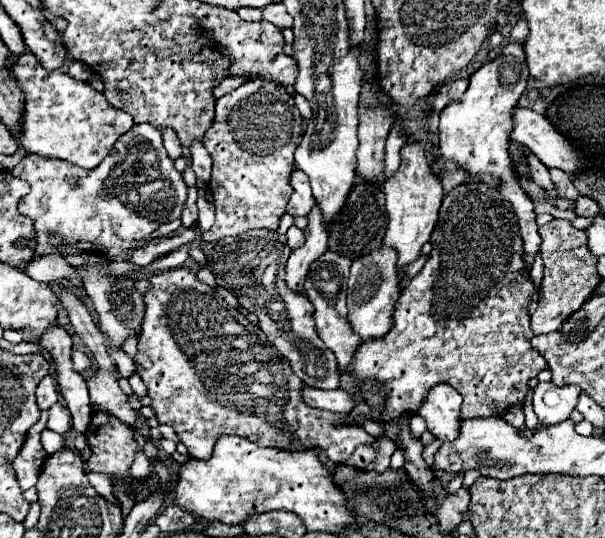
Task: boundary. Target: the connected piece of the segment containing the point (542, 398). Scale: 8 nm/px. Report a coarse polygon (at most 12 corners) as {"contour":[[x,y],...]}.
{"contour":[[539,382],[533,408],[539,422],[559,424],[571,416],[579,386]]}

